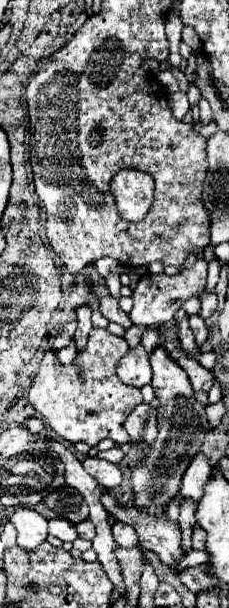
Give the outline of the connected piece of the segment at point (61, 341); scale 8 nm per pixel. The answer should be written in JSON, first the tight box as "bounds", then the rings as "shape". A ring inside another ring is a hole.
{"bounds":[52,321,76,351],"shape":[[[72,321],[72,323],[66,323],[66,325],[64,325],[64,329],[54,337],[54,345],[52,345],[52,347],[54,347],[56,351],[58,351],[58,349],[62,349],[62,347],[66,347],[66,345],[70,343],[70,339],[74,337],[74,327],[76,327],[76,323],[74,323],[74,321]]]}

